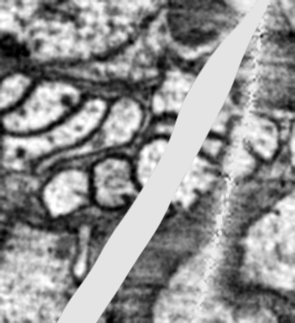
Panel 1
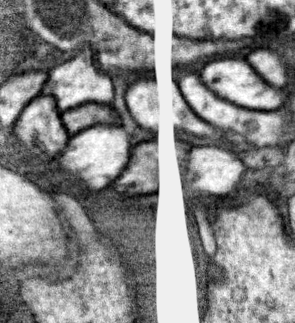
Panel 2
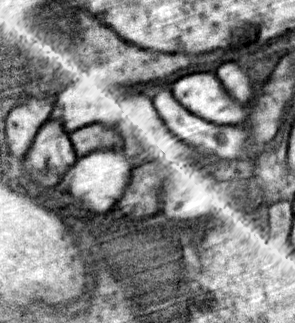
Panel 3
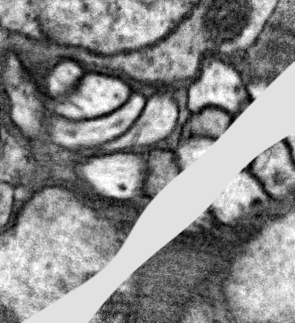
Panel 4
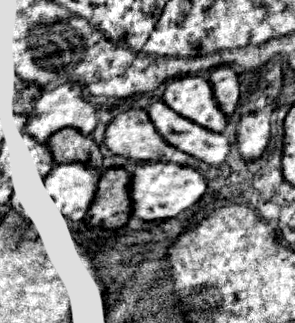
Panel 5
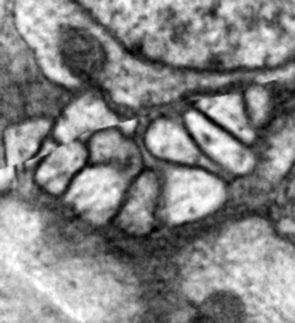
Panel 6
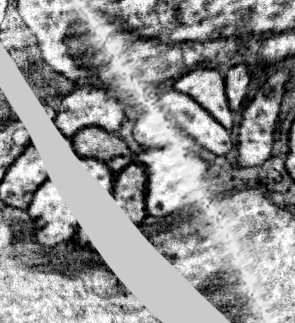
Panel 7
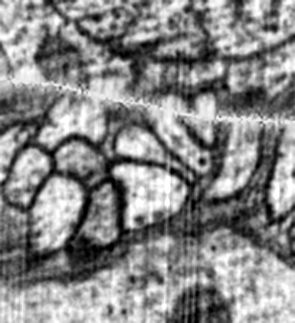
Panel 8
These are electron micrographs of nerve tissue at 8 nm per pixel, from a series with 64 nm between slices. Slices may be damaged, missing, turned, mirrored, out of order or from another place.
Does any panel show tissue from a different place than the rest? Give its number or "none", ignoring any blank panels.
none

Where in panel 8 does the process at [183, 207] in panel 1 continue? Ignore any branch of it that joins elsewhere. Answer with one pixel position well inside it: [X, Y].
[58, 208]

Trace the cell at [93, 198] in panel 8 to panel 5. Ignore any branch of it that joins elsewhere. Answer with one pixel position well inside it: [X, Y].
[111, 209]

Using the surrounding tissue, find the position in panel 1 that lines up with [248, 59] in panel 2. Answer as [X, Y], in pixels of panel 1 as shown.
[34, 83]

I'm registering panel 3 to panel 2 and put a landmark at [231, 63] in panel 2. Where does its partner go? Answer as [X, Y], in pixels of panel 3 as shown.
[202, 75]

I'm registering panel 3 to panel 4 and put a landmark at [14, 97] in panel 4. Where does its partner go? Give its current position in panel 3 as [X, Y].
[274, 111]

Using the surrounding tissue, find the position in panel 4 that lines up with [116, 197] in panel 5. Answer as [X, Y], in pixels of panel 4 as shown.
[162, 176]

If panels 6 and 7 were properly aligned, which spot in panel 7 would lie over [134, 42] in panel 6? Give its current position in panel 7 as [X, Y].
[125, 22]

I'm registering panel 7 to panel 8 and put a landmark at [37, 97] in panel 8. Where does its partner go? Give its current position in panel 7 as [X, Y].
[55, 88]

